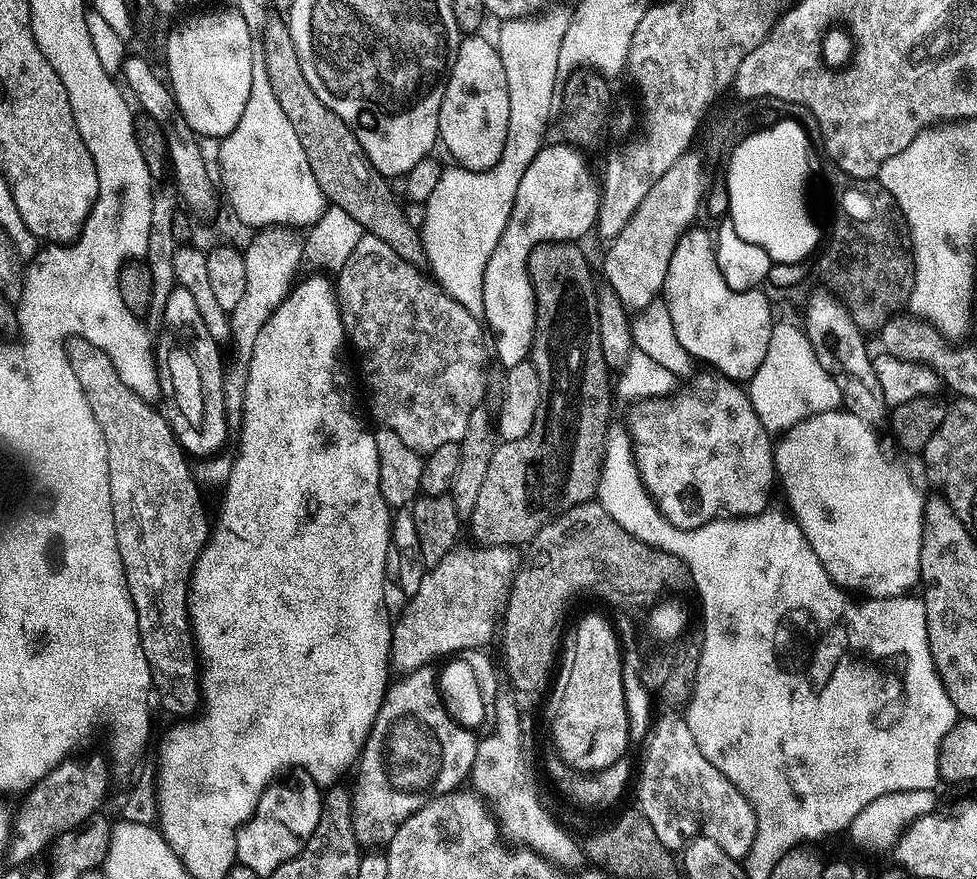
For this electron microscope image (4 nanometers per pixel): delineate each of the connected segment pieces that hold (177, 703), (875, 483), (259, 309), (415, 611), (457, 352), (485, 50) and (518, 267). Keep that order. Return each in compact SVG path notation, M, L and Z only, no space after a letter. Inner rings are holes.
M79 338L71 341L72 345L67 345L66 351L68 361L74 366L74 374L77 375L78 382L82 386L82 390L86 394L86 402L94 410L94 418L96 424L102 430L102 434L106 438L106 446L108 447L108 477L110 478L110 494L112 495L112 509L114 510L114 526L116 527L116 537L120 546L120 557L124 563L128 577L128 593L132 596L132 601L136 607L138 614L138 630L140 631L140 641L142 642L142 650L146 654L146 662L152 671L152 687L155 695L160 696L160 704L172 716L186 716L182 718L192 718L197 715L198 709L202 704L202 664L198 659L198 651L196 648L196 637L192 635L192 622L190 619L190 581L192 579L192 571L196 565L196 559L200 556L200 551L204 549L210 535L209 525L204 525L204 520L200 517L200 492L198 487L197 477L188 469L190 463L189 457L186 455L183 448L180 446L177 433L174 428L164 421L164 416L160 412L155 412L153 405L147 400L143 400L138 394L134 394L134 390L130 390L130 386L126 386L126 382L122 382L122 378L118 378L118 370L114 370L114 362L110 362L110 354L106 354L102 350L98 350L98 346L94 346L90 342Z
M846 410L814 414L775 441L774 459L779 487L784 487L788 499L787 511L806 534L806 542L818 554L826 574L849 593L881 600L907 596L915 589L912 587L920 584L925 497L920 496L911 474L884 453L876 431L873 425Z
M266 228L251 240L243 253L246 262L245 293L242 294L238 305L229 313L231 341L233 346L236 344L236 362L234 367L231 365L224 373L224 400L228 404L234 403L232 400L236 401L236 404L243 401L254 343L257 342L258 333L269 320L270 314L274 314L274 310L282 306L282 302L293 289L294 281L297 279L296 271L300 268L300 259L302 262L306 256L305 241L301 234L299 236L288 228Z
M507 544L471 547L453 548L442 562L425 571L418 594L407 597L408 605L401 610L400 617L395 617L392 626L388 662L393 673L427 668L439 656L452 658L472 649L483 649L484 644L494 640L522 556Z
M364 234L334 280L334 288L338 293L340 305L340 317L344 323L344 335L350 344L356 347L357 354L361 356L360 376L364 379L365 386L368 387L368 404L372 407L373 418L377 420L375 423L394 430L394 434L398 434L398 438L402 438L402 442L406 442L406 446L410 446L421 454L438 450L438 446L459 444L466 434L466 426L470 422L470 413L479 404L485 403L484 387L488 384L488 356L490 360L490 348L486 343L486 332L481 321L470 314L464 306L458 306L458 302L454 302L454 298L445 296L440 286L431 279L426 280L424 274L421 269L415 268L413 264L408 264L402 258L398 258L398 254L394 254L394 250L390 250L390 246L386 246L386 242L382 242L376 236Z
M468 34L458 46L456 61L446 82L446 94L442 94L442 106L438 110L439 143L453 156L455 163L471 172L484 172L493 168L502 158L502 146L506 146L506 130L510 122L510 94L506 86L506 70L502 70L500 49L484 37L484 34Z
M568 142L559 143L549 143L541 148L534 162L530 162L526 174L522 174L506 230L502 230L502 238L490 256L483 278L482 320L490 333L495 359L496 356L500 359L501 369L504 370L518 366L518 362L529 359L532 354L536 299L532 283L522 278L530 250L551 240L579 241L579 236L586 235L588 231L591 233L596 226L596 206L600 198L597 173L596 176L592 173L579 147Z

